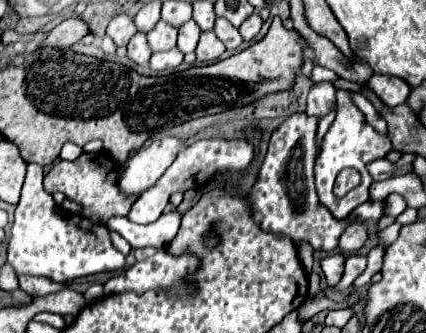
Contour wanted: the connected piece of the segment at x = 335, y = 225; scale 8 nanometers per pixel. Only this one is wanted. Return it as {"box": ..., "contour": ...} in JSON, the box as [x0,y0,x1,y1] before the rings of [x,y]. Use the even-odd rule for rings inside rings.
{"box":[248,114,346,252],"contour":[[[292,114],[272,134],[268,154],[260,168],[258,182],[254,184],[248,200],[254,222],[276,234],[286,234],[294,242],[306,240],[314,250],[330,252],[338,246],[338,238],[346,228],[346,220],[336,220],[316,196],[314,186],[314,156],[316,156],[316,126],[318,120],[306,114]]]}

